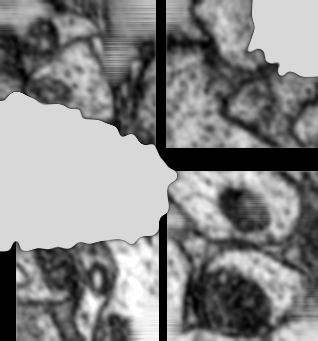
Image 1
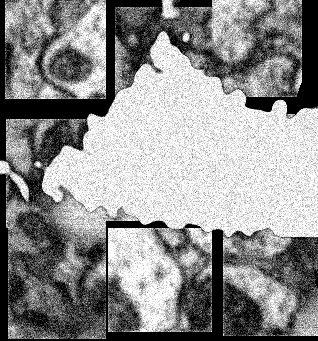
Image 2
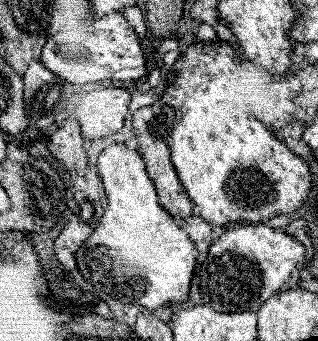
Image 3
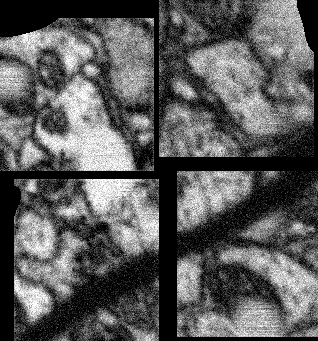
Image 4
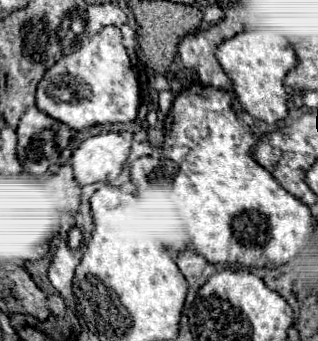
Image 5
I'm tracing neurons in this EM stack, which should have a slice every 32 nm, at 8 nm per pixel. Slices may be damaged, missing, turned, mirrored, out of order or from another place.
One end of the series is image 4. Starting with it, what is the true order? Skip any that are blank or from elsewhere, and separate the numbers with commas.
4, 3, 1, 5, 2

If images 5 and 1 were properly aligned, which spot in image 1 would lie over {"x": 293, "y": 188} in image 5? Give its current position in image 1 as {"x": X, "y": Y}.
{"x": 280, "y": 141}

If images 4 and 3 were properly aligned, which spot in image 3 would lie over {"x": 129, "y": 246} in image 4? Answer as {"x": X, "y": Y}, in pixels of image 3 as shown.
{"x": 69, "y": 157}

